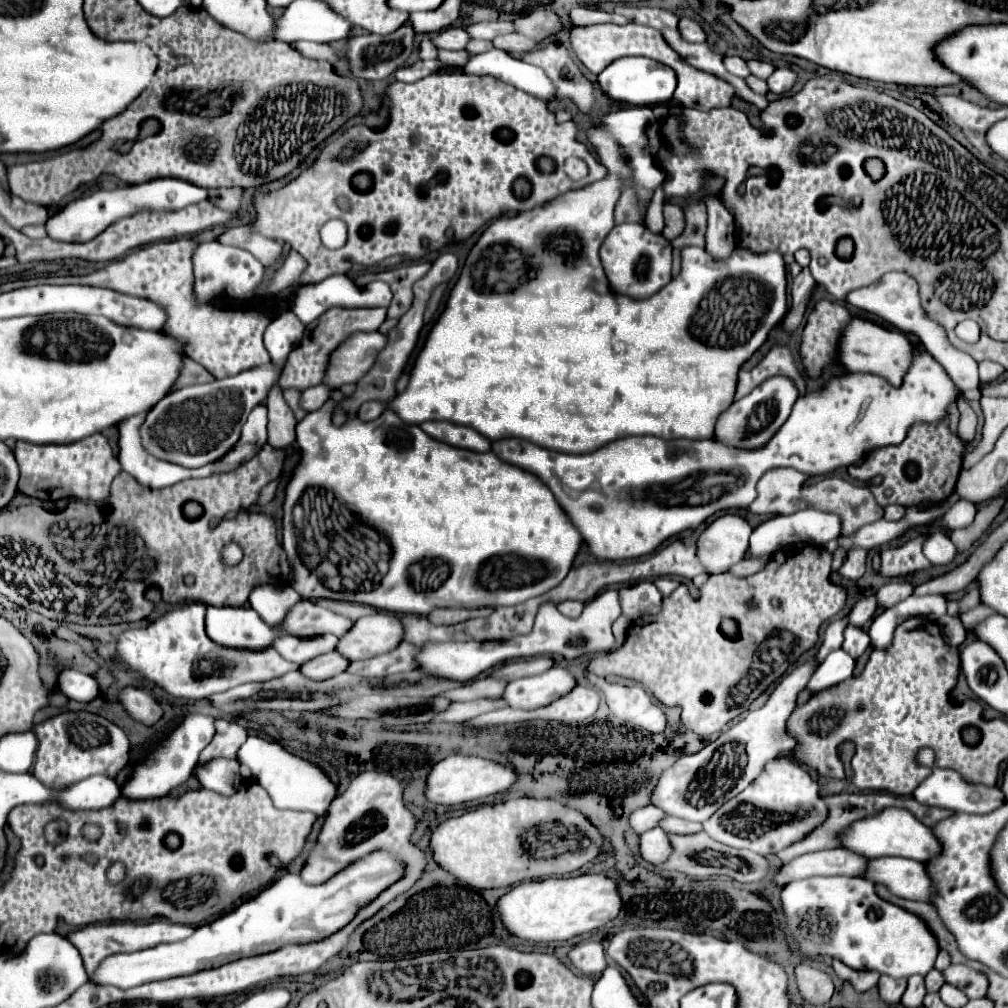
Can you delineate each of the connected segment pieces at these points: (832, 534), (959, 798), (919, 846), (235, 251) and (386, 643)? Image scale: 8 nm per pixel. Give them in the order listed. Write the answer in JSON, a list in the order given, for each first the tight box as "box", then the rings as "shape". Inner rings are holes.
[{"box":[750,509,840,559],"shape":[[[802,509],[792,515],[776,515],[776,517],[764,521],[762,525],[758,525],[750,537],[750,555],[754,559],[762,559],[762,557],[776,553],[784,545],[790,545],[796,541],[826,545],[830,539],[836,539],[838,535],[840,535],[840,517],[836,517],[834,513],[818,511],[818,509]]]},{"box":[914,767,1004,815],"shape":[[[936,767],[934,773],[918,785],[918,789],[914,791],[914,799],[918,799],[924,805],[932,805],[932,807],[940,807],[940,809],[950,809],[954,813],[986,815],[986,813],[998,809],[1004,803],[1004,793],[1000,793],[1000,788],[997,786],[970,785],[956,771],[952,771],[952,769],[938,769]]]},{"box":[842,807,942,863],"shape":[[[898,807],[884,809],[876,817],[866,817],[866,819],[852,823],[842,833],[842,845],[869,859],[891,856],[896,851],[896,857],[908,857],[908,859],[914,859],[920,863],[928,863],[930,859],[934,859],[942,853],[942,845],[940,845],[938,837],[932,833],[932,829],[926,827],[924,823],[916,821],[916,817],[910,811],[898,809]]]},{"box":[192,241,266,305],"shape":[[[216,241],[202,243],[200,249],[194,251],[192,263],[196,303],[206,303],[208,305],[216,297],[220,297],[222,293],[226,297],[230,297],[230,299],[236,299],[236,301],[250,301],[250,299],[256,297],[258,287],[266,279],[264,267],[262,267],[262,263],[254,255],[250,255],[248,251],[238,249],[238,247],[220,245]]]},{"box":[336,613,404,661],"shape":[[[374,613],[362,617],[354,627],[338,641],[336,651],[340,651],[350,661],[370,659],[392,651],[396,643],[404,637],[404,625],[396,615]]]}]

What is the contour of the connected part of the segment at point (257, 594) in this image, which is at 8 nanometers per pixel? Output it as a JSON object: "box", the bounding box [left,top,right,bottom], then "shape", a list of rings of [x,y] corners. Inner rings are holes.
{"box":[250,585,302,627],"shape":[[[258,585],[250,593],[250,607],[272,627],[280,627],[298,601],[302,601],[302,597],[292,587]]]}

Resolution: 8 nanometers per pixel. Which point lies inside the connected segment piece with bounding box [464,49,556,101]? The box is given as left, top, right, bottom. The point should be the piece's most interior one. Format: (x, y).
(529, 78)

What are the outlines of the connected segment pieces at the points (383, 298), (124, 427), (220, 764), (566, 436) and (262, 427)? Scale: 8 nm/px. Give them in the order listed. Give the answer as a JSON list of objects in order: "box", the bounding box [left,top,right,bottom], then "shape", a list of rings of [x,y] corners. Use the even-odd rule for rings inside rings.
[{"box":[292,275,393,325],"shape":[[[332,275],[316,285],[304,285],[302,289],[298,289],[294,301],[292,301],[292,311],[296,313],[296,317],[308,325],[312,323],[314,319],[318,319],[326,309],[332,309],[332,307],[348,307],[348,309],[360,308],[376,308],[376,307],[388,307],[393,294],[388,285],[384,285],[382,281],[374,281],[366,287],[358,287],[354,285],[352,279],[348,279],[346,275]]]},{"box":[118,413,210,489],"shape":[[[138,413],[118,425],[120,427],[118,459],[120,459],[120,465],[126,473],[136,477],[138,483],[142,483],[144,487],[150,487],[150,489],[162,489],[162,487],[170,487],[170,485],[190,479],[190,477],[208,477],[210,475],[208,465],[200,467],[200,469],[184,469],[180,465],[150,457],[140,447],[138,429],[144,421],[144,415],[146,413]]]},{"box":[194,757,242,795],"shape":[[[216,757],[216,759],[208,761],[208,765],[196,763],[194,775],[198,777],[198,781],[204,789],[212,789],[216,793],[230,795],[230,793],[236,793],[236,787],[242,781],[238,767],[240,765],[236,759]]]},{"box":[392,107,788,453],"shape":[[[630,107],[630,109],[622,109],[622,111],[616,111],[616,113],[602,117],[600,125],[594,125],[588,131],[588,139],[596,147],[596,153],[604,155],[604,165],[608,167],[606,179],[592,183],[588,187],[558,195],[556,199],[550,199],[550,201],[546,201],[546,203],[542,203],[530,211],[518,213],[514,217],[500,217],[500,219],[492,221],[490,227],[480,235],[478,243],[468,253],[468,259],[462,267],[460,279],[448,297],[448,303],[446,303],[444,313],[440,315],[440,321],[432,327],[432,331],[430,331],[430,335],[428,335],[428,339],[426,339],[426,343],[418,355],[416,365],[412,367],[410,383],[408,383],[406,391],[400,393],[392,401],[392,409],[406,423],[420,425],[424,421],[452,421],[456,425],[468,425],[468,427],[476,429],[478,433],[482,433],[490,441],[504,439],[504,437],[520,437],[520,439],[528,439],[540,447],[546,447],[552,451],[564,451],[564,453],[588,453],[588,451],[594,451],[594,449],[606,445],[608,441],[616,441],[620,437],[630,437],[630,435],[654,435],[654,437],[662,437],[662,439],[712,437],[714,425],[716,425],[720,413],[724,413],[724,409],[728,409],[728,405],[732,405],[732,401],[734,401],[738,371],[740,371],[742,363],[746,363],[754,355],[754,351],[760,349],[760,345],[766,341],[768,333],[786,315],[786,309],[788,309],[786,307],[788,305],[788,299],[786,299],[786,265],[784,265],[780,251],[752,253],[750,249],[736,245],[732,251],[732,257],[728,257],[724,261],[716,261],[716,259],[708,257],[704,247],[686,247],[681,251],[680,273],[676,277],[672,277],[672,281],[664,289],[660,289],[656,295],[652,295],[648,299],[632,299],[628,295],[618,295],[609,288],[606,278],[601,277],[601,271],[597,271],[595,275],[594,269],[603,268],[600,257],[598,257],[598,249],[600,249],[604,237],[615,226],[612,213],[614,213],[614,205],[620,197],[622,179],[634,177],[636,195],[639,200],[644,200],[640,202],[640,205],[645,209],[650,204],[654,189],[666,179],[664,171],[658,165],[654,165],[654,159],[648,153],[646,127],[652,121],[656,121],[656,117],[654,117],[650,107]],[[562,233],[564,235],[576,235],[580,245],[582,245],[582,251],[572,261],[566,261],[560,253],[550,249],[550,241],[554,241]]]},{"box":[240,405,268,453],"shape":[[[258,405],[258,407],[250,413],[246,425],[242,427],[242,441],[240,441],[240,445],[250,443],[250,445],[256,445],[256,447],[258,447],[258,449],[254,449],[254,453],[260,451],[260,447],[262,447],[262,445],[266,443],[266,439],[268,439],[268,435],[266,435],[266,423],[268,423],[266,407],[264,407],[264,405]]]}]

